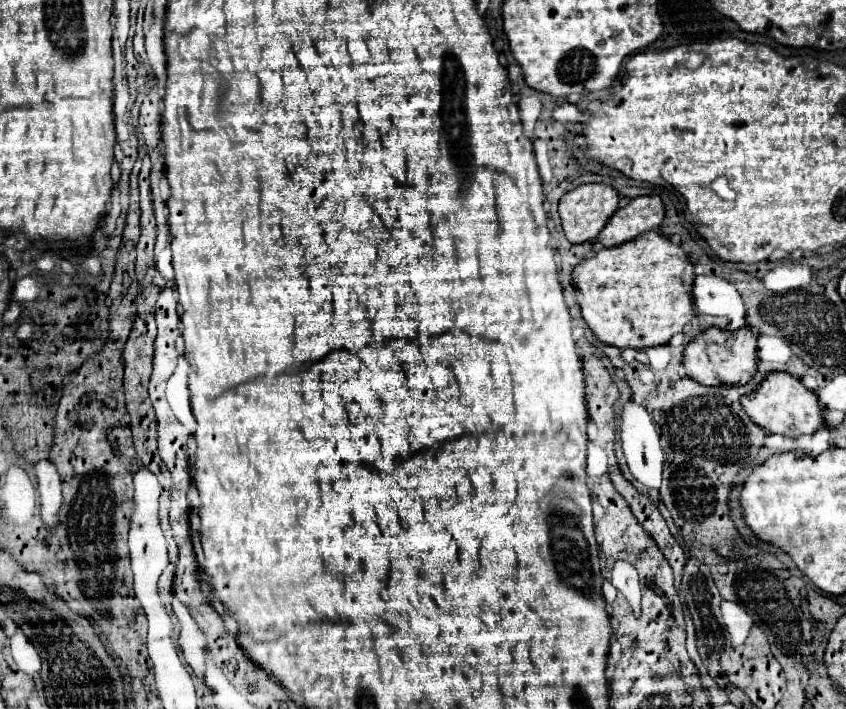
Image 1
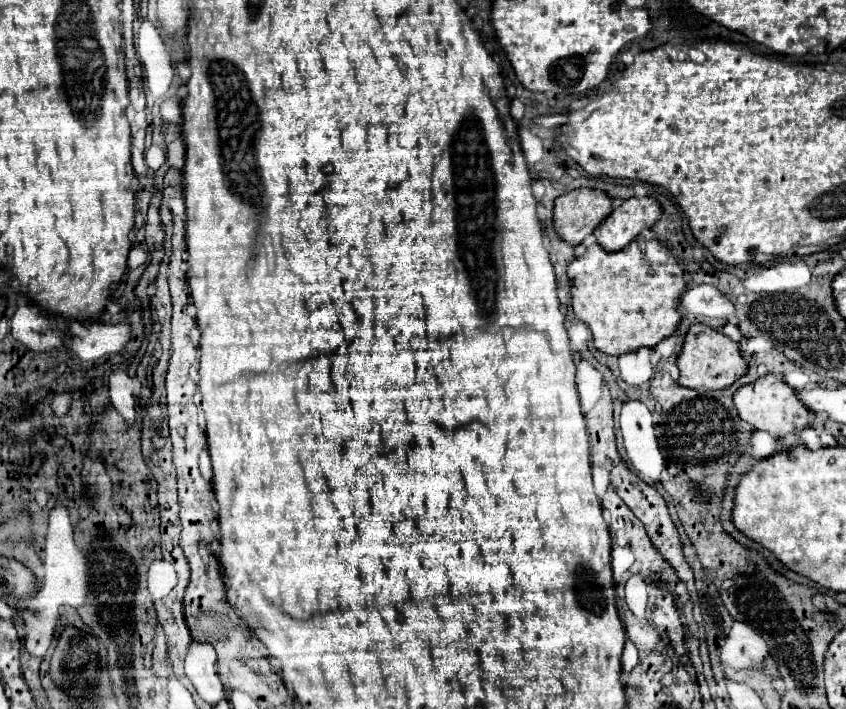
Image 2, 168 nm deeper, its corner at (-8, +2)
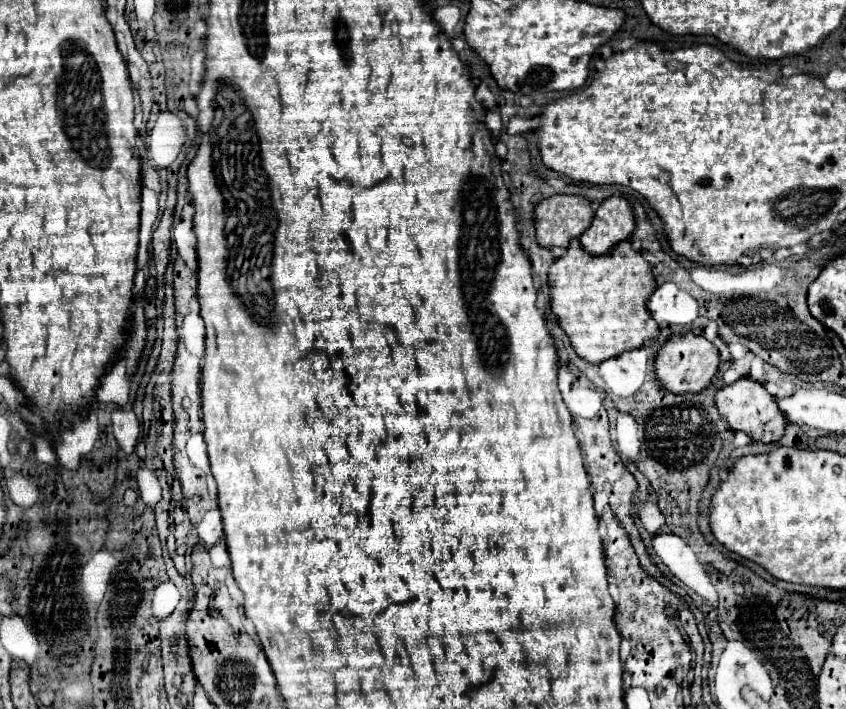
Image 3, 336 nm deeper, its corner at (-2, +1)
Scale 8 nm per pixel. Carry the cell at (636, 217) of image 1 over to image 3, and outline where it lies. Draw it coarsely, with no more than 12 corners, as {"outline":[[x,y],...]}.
{"outline":[[623,197],[605,199],[579,237],[605,255],[631,237],[635,215]]}

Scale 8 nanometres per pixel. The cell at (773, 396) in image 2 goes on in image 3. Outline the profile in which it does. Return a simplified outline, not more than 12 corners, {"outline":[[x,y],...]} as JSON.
{"outline":[[737,379],[715,393],[731,431],[775,443],[785,415],[767,389]]}

